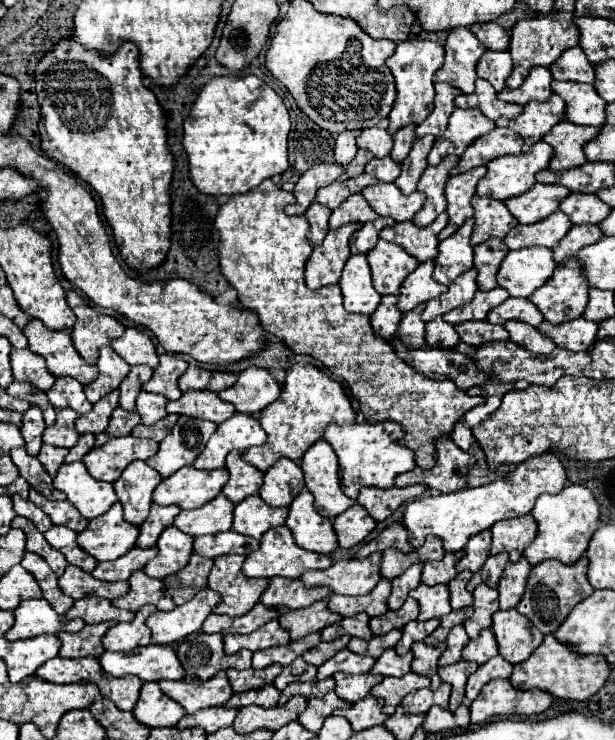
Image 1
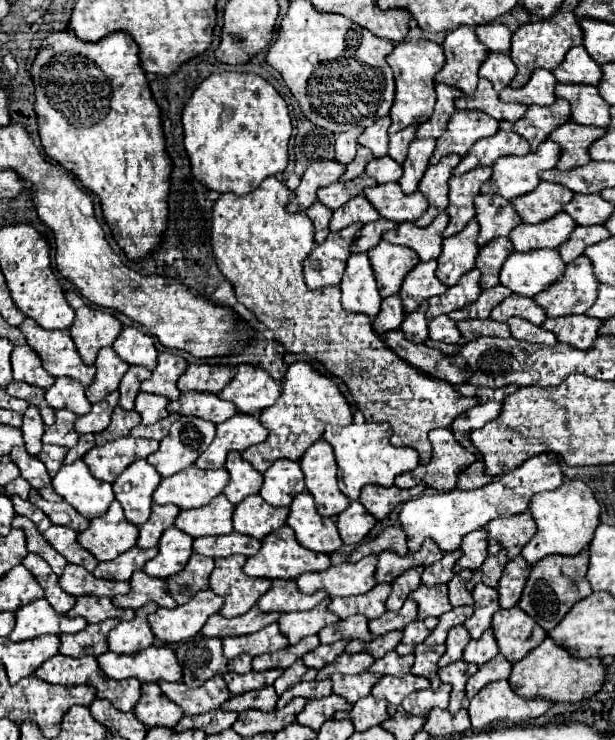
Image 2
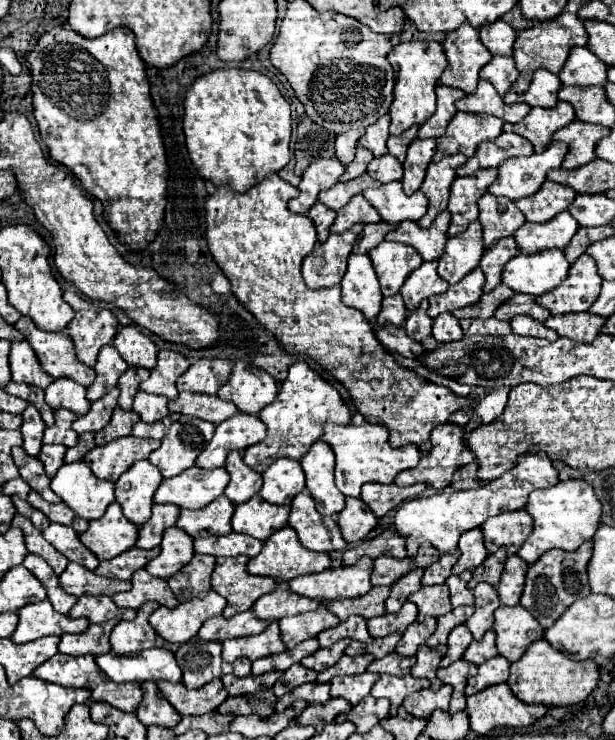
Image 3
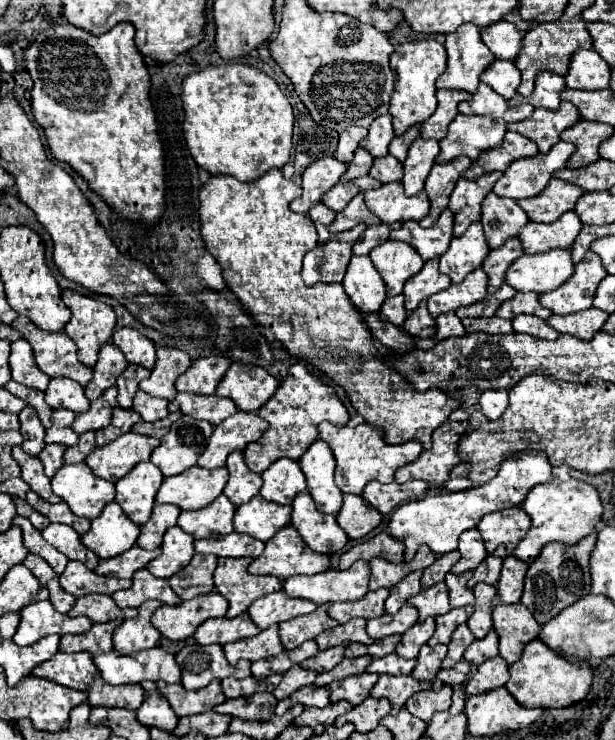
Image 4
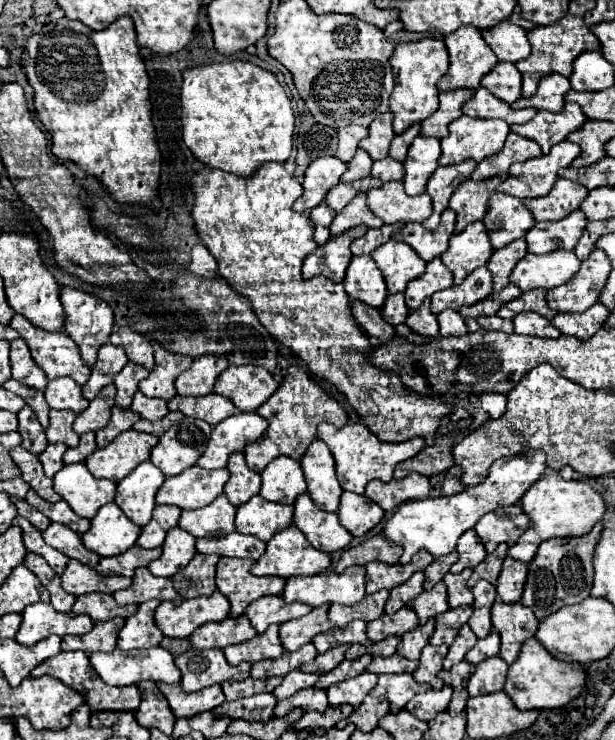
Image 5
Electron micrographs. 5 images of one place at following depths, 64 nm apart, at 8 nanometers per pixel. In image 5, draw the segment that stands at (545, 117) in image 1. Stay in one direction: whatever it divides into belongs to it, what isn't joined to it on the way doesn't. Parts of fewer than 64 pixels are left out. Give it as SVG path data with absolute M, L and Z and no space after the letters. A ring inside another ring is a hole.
M566 102L562 112L554 114L548 110L538 110L538 114L530 122L520 124L520 126L510 126L510 130L538 142L542 152L548 154L554 144L566 140L566 136L572 130L580 128L584 122L586 122L586 116L582 108L578 104Z

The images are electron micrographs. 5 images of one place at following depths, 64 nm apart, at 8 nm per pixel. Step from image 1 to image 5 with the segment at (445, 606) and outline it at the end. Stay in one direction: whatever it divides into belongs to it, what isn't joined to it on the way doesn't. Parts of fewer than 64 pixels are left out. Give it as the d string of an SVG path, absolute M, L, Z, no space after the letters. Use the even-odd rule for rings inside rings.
M438 582L432 590L424 590L408 606L418 614L420 624L426 624L428 618L446 612L450 606L448 606L448 600L446 600L446 586L444 586L444 582Z

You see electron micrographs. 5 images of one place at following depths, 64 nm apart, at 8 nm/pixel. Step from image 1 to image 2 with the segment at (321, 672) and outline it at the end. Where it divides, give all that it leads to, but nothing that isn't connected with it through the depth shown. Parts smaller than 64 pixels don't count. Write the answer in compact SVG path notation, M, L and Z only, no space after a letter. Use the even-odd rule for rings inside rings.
M342 652L334 662L326 664L322 670L318 670L316 680L326 680L334 672L340 672L340 674L360 674L360 672L366 672L372 662L374 662L374 658L368 656L368 654L348 654L348 652Z

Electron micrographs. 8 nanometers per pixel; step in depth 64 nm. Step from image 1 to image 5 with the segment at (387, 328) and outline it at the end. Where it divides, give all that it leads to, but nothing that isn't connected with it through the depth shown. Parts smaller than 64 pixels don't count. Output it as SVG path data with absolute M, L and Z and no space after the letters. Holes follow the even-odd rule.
M404 294L388 296L384 306L382 306L382 316L384 316L384 320L388 320L394 326L402 324L406 320L406 316L408 316L408 308L404 304Z

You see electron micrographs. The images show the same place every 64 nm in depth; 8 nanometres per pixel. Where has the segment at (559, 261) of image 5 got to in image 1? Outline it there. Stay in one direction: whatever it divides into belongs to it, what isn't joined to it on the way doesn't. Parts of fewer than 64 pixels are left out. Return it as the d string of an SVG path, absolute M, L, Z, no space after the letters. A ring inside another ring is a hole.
M530 246L510 250L500 264L496 280L512 298L528 298L552 276L554 268L556 262L552 260L550 248Z

